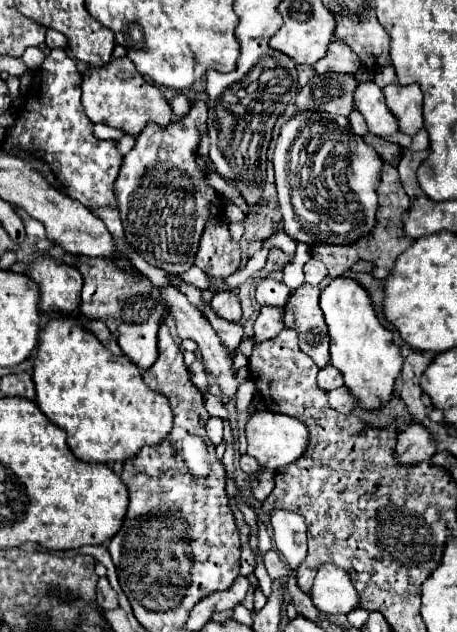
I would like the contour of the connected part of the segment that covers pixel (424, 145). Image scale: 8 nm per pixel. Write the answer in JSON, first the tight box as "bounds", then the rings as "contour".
{"bounds":[402,128,429,152],"contour":[[[422,128],[417,134],[412,137],[412,144],[409,148],[402,148],[405,152],[407,150],[411,152],[417,152],[425,150],[429,147],[429,138],[425,128]]]}

